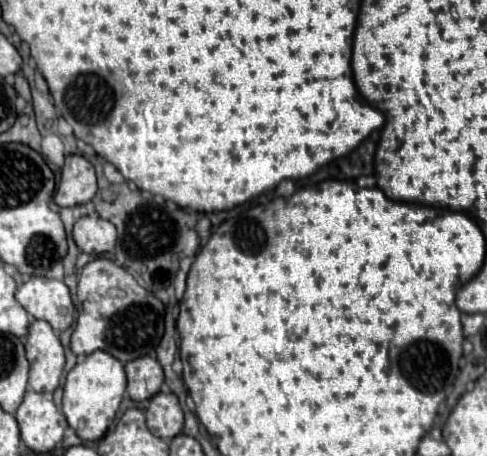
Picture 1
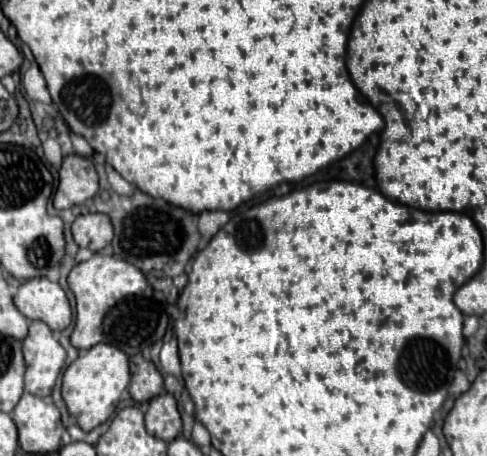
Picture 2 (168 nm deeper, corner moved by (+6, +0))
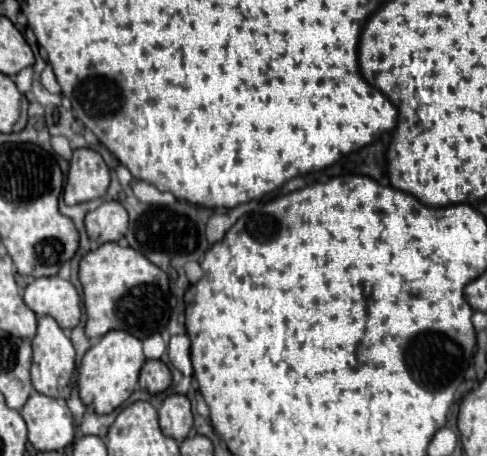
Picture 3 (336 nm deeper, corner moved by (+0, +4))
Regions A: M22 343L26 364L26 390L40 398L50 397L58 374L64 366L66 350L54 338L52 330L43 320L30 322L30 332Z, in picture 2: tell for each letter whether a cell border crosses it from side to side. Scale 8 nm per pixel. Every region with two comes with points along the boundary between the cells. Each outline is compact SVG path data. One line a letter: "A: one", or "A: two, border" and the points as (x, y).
A: one

